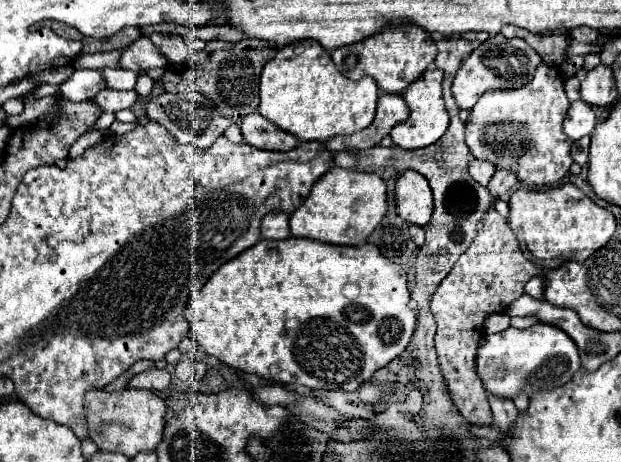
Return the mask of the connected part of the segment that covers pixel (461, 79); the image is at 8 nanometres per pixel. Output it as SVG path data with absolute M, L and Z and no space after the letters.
M496 35L476 47L462 61L452 81L452 95L460 109L472 109L488 89L516 89L526 85L532 79L536 65L540 65L540 55L528 43L522 39L506 39Z

